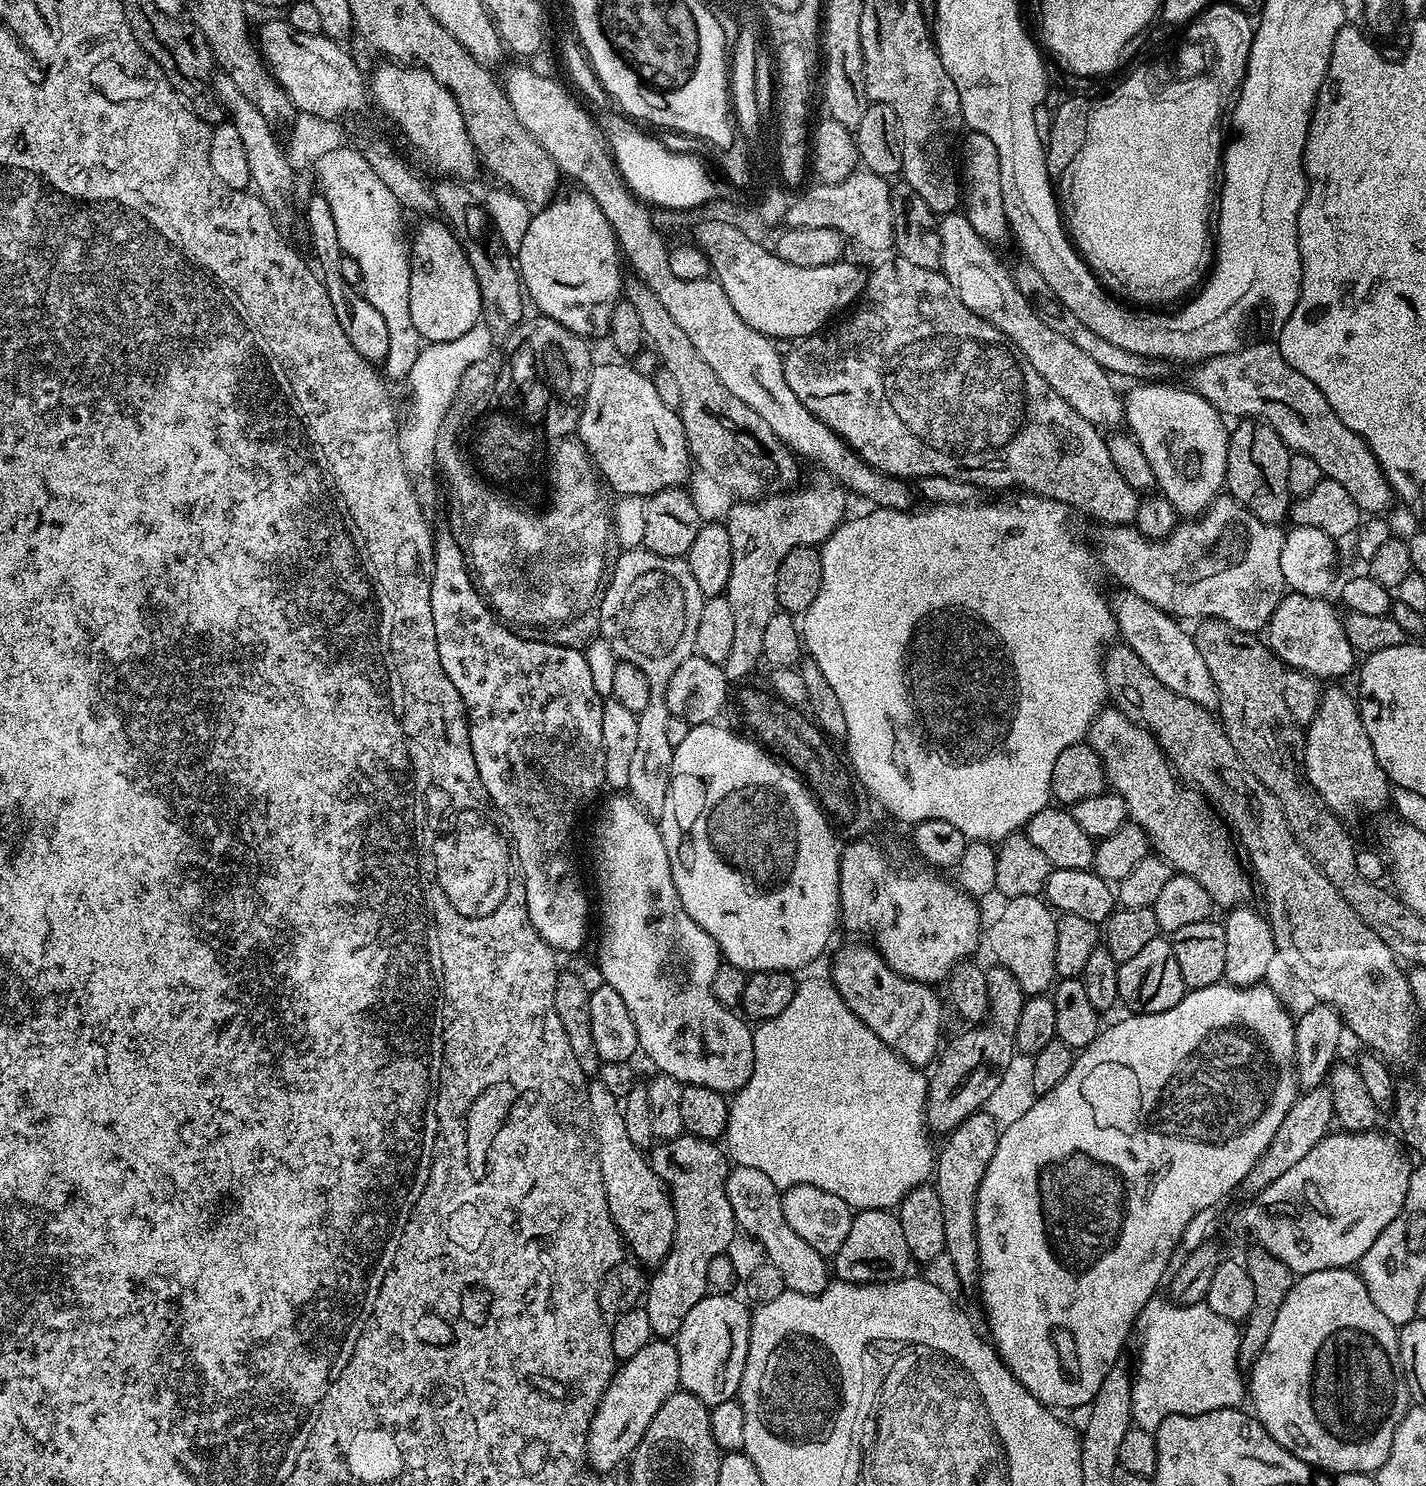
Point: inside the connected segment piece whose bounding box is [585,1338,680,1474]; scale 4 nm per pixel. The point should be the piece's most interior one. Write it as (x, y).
(640, 1385)

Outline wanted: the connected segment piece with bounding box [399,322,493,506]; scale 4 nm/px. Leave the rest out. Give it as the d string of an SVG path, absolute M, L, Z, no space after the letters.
M481 322L466 330L466 334L461 334L458 338L450 338L450 342L425 343L410 374L406 377L406 384L412 387L412 413L408 416L408 425L405 428L403 425L399 429L400 449L408 475L416 478L412 488L421 505L429 506L428 504L436 500L436 486L429 479L436 464L436 444L440 441L442 422L450 410L462 374L474 362L482 362L492 356L491 331L493 332L493 329L487 323Z

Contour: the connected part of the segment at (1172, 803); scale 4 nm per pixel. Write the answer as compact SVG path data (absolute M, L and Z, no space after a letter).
M1108 706L1096 715L1086 742L1102 762L1107 787L1126 802L1128 820L1146 833L1155 855L1168 861L1177 873L1199 882L1217 909L1231 910L1251 901L1248 899L1252 892L1254 896L1254 880L1238 855L1229 829L1204 793L1177 777L1160 743L1147 728L1141 728L1117 708Z

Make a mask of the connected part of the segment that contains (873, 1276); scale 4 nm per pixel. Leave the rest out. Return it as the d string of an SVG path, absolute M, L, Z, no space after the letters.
M866 1208L852 1217L850 1231L834 1257L834 1276L848 1284L889 1284L909 1275L910 1253L906 1234L895 1211L886 1208Z

